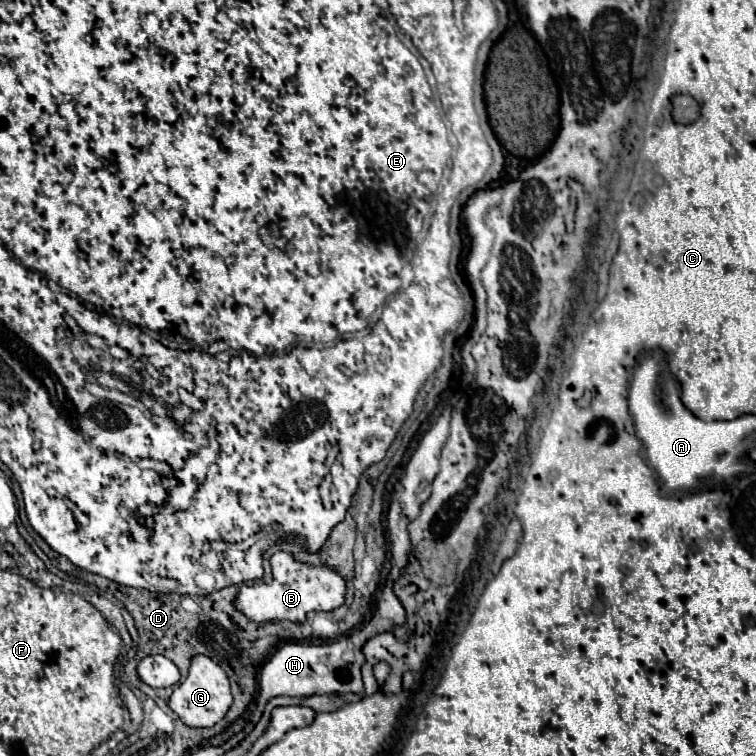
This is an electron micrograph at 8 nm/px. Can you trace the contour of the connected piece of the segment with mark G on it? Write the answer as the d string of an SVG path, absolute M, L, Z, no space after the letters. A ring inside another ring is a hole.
M204 654L192 656L186 680L178 688L174 688L174 692L170 696L170 708L180 716L180 720L184 724L196 726L196 728L206 728L206 726L214 726L216 722L220 722L224 718L224 714L228 712L230 704L232 704L230 684L228 684L228 676L222 670L222 666L218 666L212 658L208 658Z

